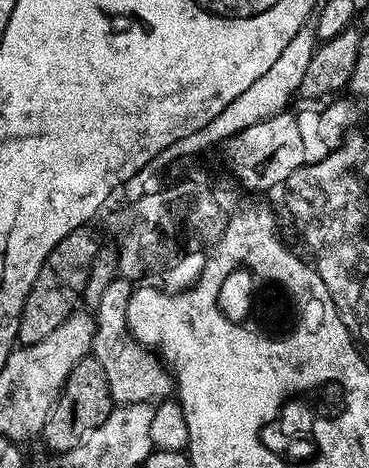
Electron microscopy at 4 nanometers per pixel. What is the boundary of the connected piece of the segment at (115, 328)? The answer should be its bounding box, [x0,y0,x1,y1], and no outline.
[91,275,174,405]

